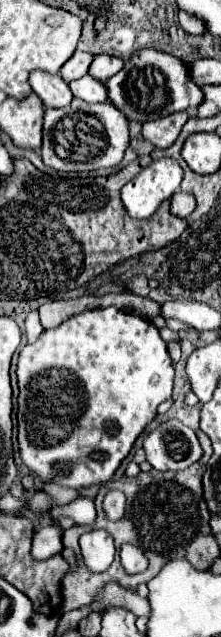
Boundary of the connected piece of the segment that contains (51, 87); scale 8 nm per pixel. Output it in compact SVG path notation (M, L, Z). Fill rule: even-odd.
M32 71L30 85L46 107L66 107L74 99L68 83L62 81L60 75L52 75L46 71Z

